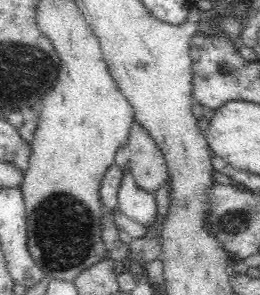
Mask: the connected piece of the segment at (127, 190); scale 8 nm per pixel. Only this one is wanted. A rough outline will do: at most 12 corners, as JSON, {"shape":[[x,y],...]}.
{"shape":[[130,147],[117,150],[121,174],[117,209],[147,227],[154,222],[153,192],[137,185]]}

